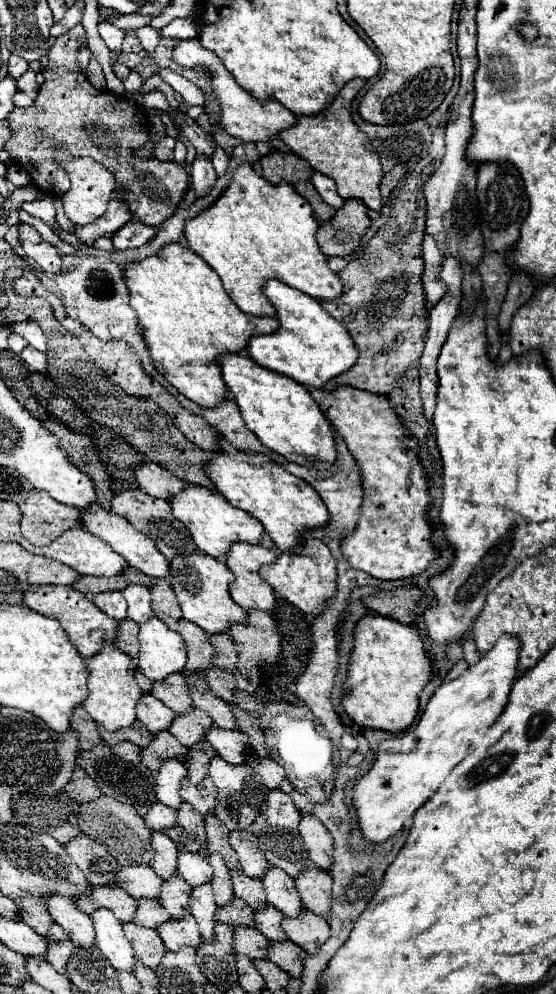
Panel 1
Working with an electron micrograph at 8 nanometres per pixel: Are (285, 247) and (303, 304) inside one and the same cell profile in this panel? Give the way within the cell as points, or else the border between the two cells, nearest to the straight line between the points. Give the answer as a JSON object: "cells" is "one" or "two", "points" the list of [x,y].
{"cells":"two","points":[[276,317],[273,304],[270,304],[264,292],[264,282],[268,280],[277,279],[277,281],[282,281],[285,285],[294,287],[321,302]]}

